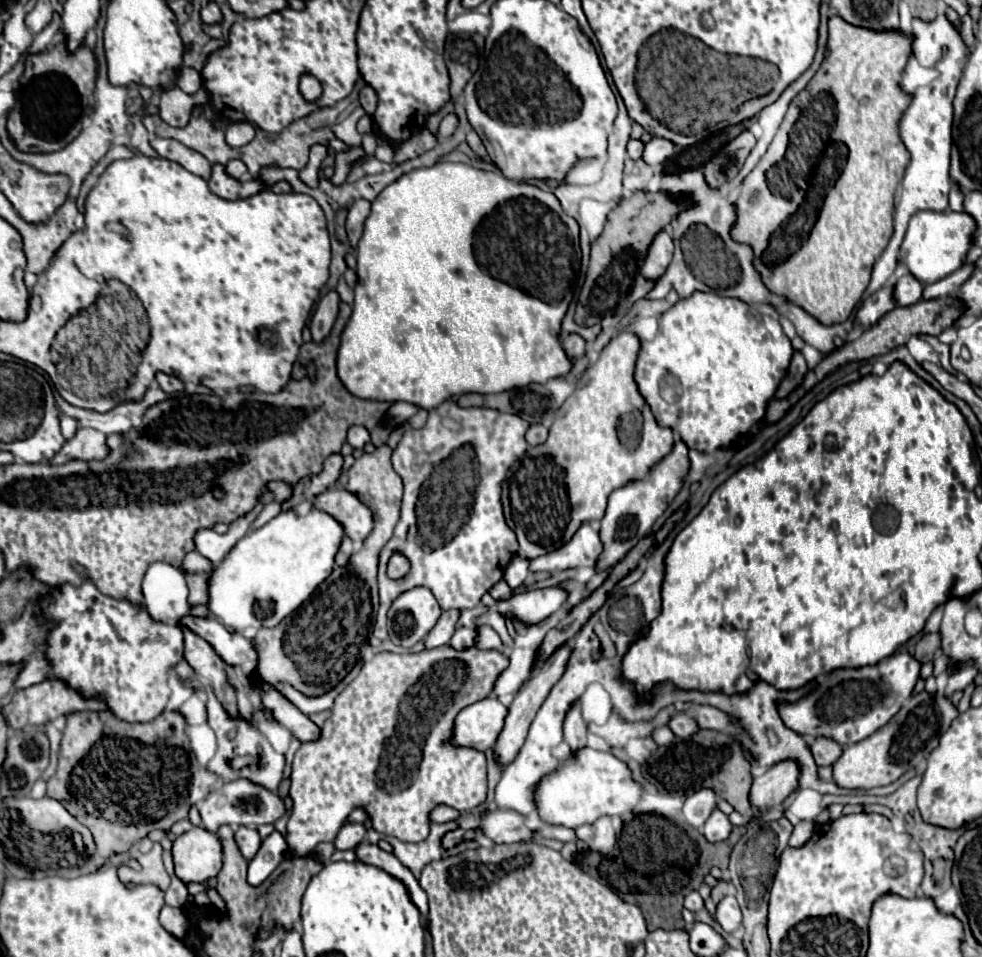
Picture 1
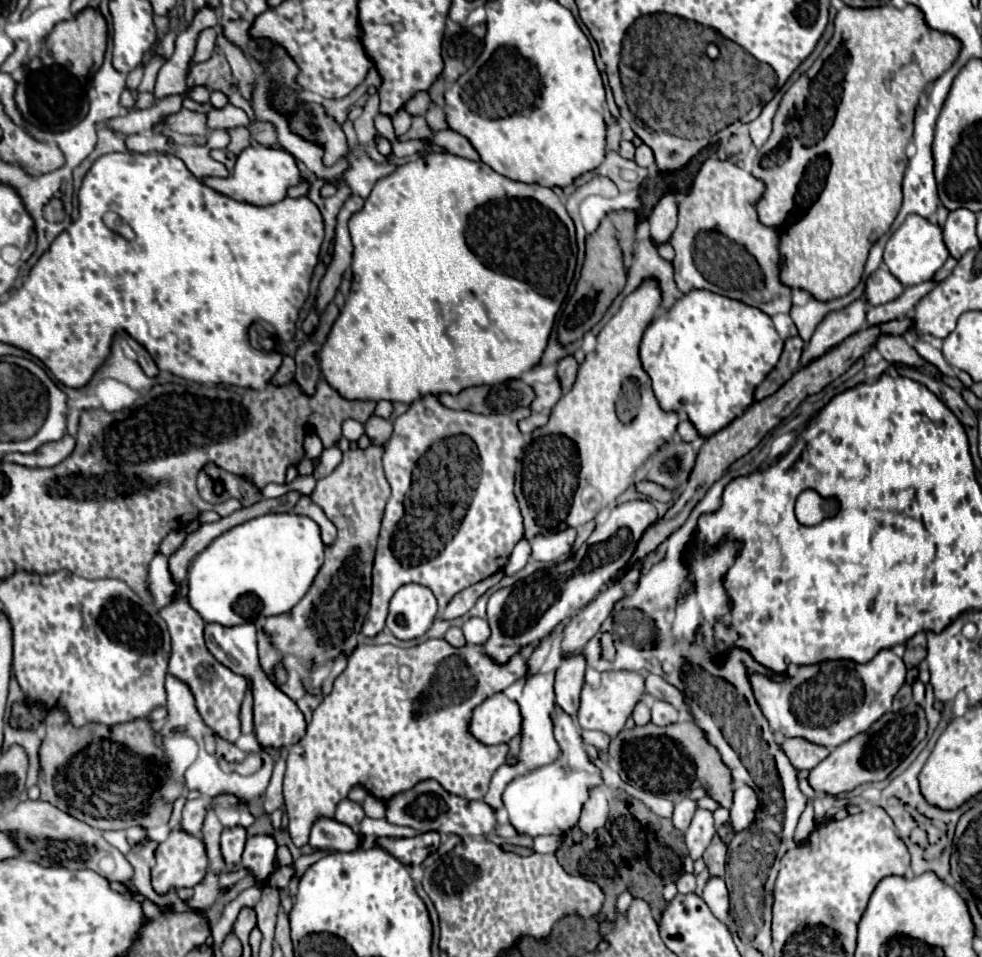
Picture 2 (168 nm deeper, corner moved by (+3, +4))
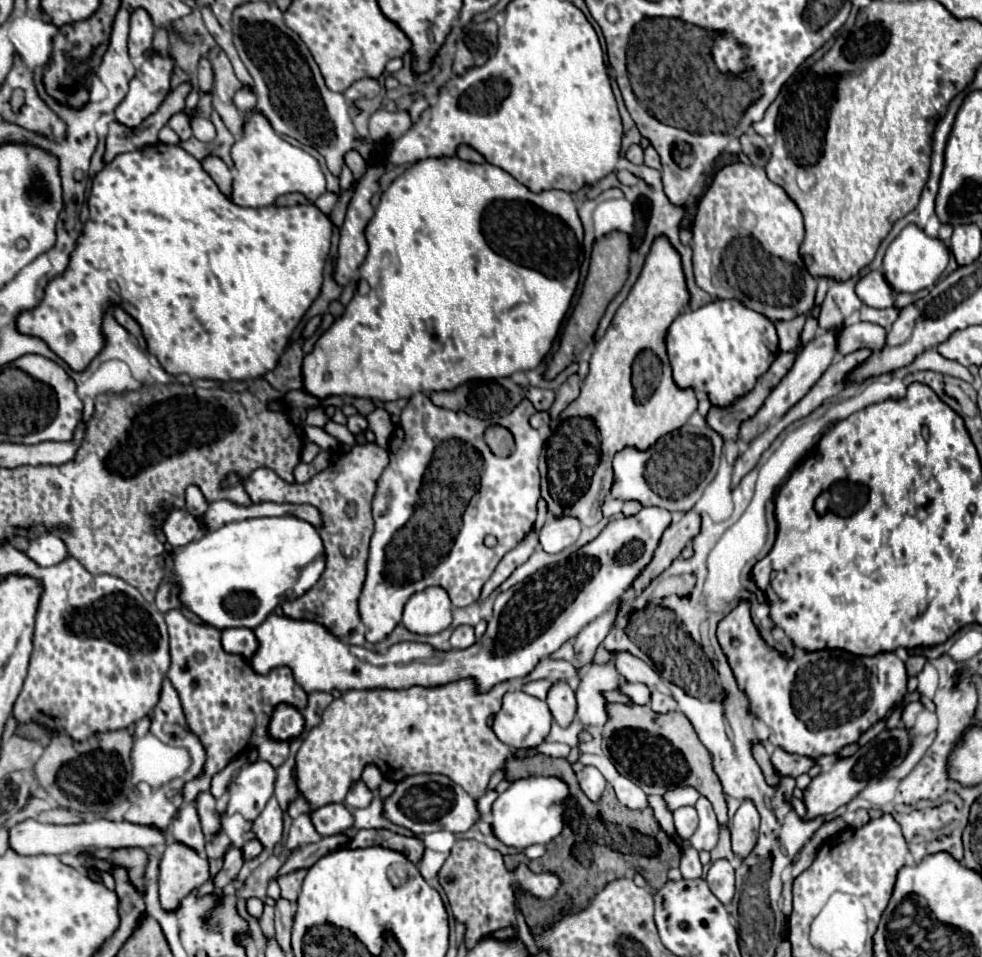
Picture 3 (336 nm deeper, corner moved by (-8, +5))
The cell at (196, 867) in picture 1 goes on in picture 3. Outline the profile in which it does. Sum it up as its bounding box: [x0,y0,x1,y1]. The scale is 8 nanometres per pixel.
[159,843,209,911]

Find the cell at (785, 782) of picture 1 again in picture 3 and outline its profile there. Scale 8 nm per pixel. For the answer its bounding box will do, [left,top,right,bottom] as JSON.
[731,799,759,859]

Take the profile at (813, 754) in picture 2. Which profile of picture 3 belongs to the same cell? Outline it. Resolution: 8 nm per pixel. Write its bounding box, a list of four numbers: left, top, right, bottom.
[771,747,815,777]

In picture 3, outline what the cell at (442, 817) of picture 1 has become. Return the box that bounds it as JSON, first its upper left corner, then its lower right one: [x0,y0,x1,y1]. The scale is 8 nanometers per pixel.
[383,775,477,835]

